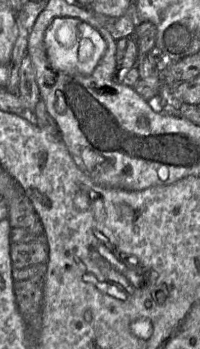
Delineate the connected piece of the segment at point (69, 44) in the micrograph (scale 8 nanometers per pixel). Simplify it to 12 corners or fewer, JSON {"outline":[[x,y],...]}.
{"outline":[[55,18],[44,46],[57,72],[89,75],[105,53],[99,30]]}

